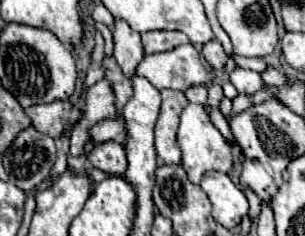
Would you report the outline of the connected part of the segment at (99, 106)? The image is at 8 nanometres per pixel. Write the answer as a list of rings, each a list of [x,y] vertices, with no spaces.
[[[100,80],[86,94],[86,110],[78,120],[78,126],[74,126],[72,130],[70,156],[80,156],[84,142],[90,136],[90,128],[114,114],[116,114],[116,106],[114,106],[114,94],[110,90],[110,84],[106,80]]]

